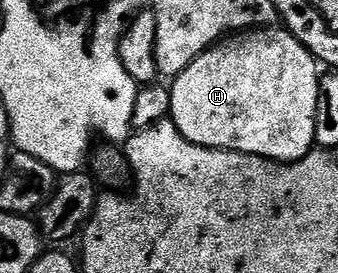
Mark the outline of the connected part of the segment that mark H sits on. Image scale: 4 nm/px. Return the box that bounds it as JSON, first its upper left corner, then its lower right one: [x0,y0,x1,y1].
[169,26,319,164]

